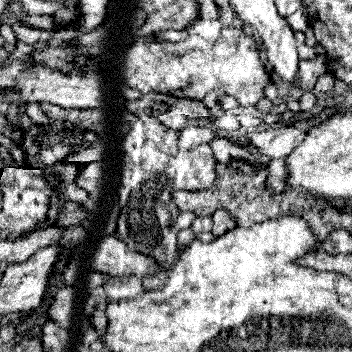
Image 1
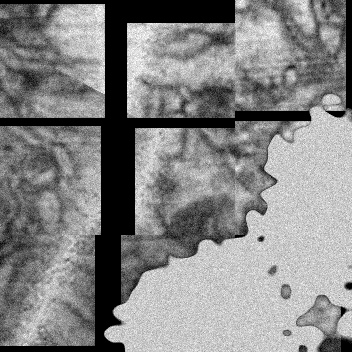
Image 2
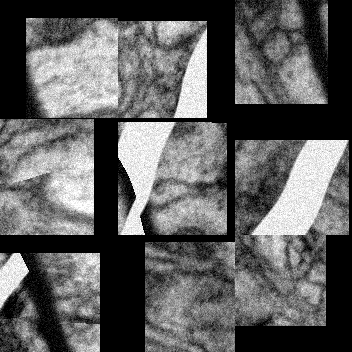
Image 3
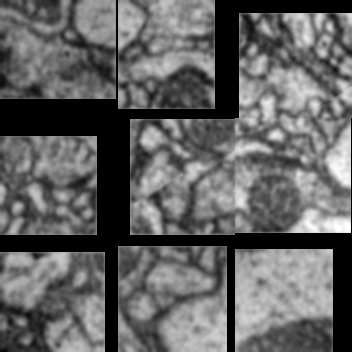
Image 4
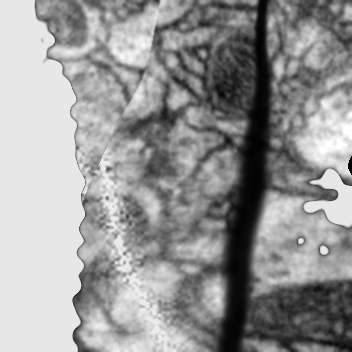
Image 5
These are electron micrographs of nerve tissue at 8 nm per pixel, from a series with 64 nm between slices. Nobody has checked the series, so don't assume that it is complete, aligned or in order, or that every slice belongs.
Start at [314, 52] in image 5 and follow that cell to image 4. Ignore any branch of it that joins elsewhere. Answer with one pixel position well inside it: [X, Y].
[349, 97]

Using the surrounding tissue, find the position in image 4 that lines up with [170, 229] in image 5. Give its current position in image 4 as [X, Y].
[148, 262]

